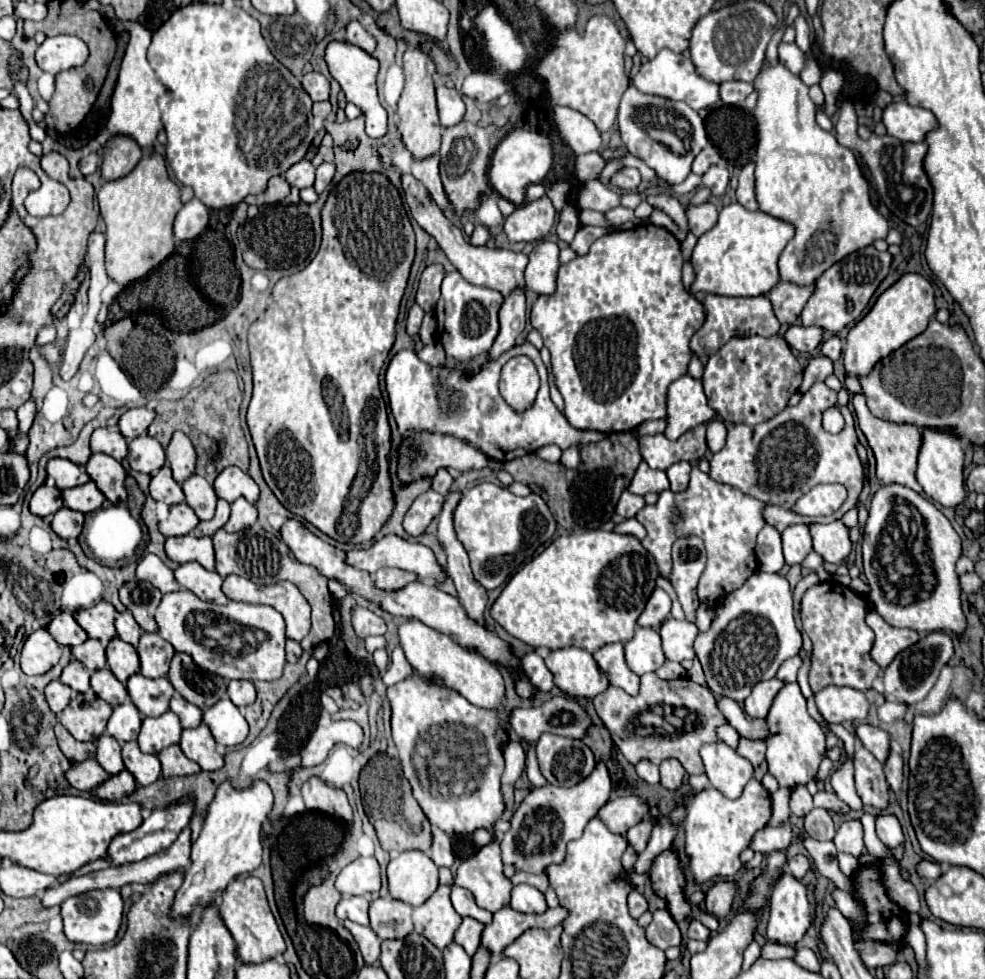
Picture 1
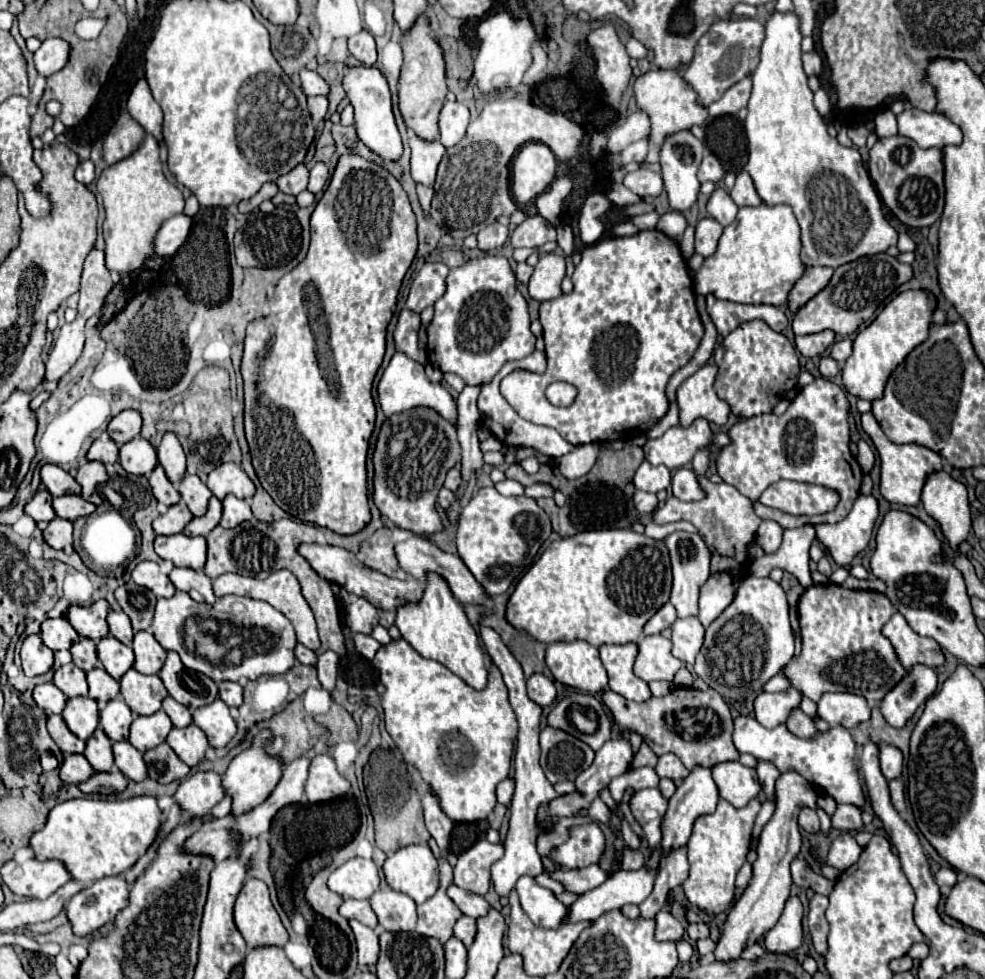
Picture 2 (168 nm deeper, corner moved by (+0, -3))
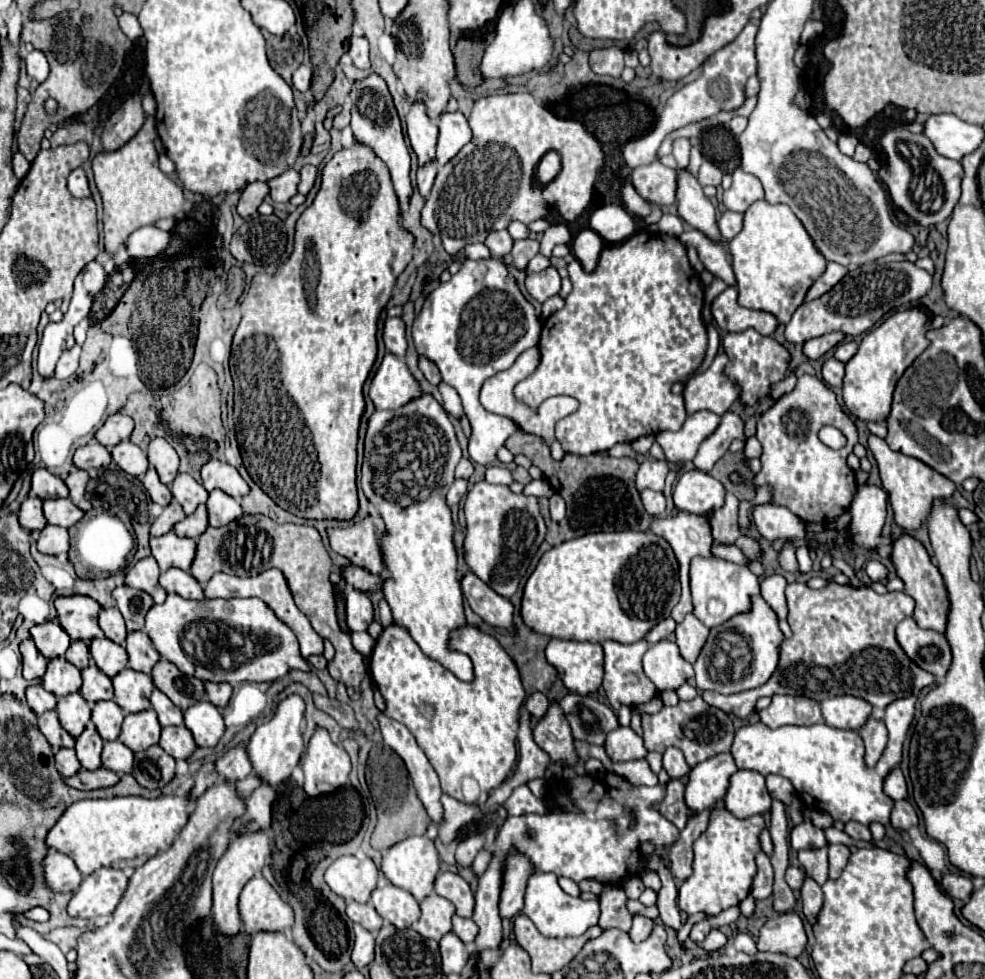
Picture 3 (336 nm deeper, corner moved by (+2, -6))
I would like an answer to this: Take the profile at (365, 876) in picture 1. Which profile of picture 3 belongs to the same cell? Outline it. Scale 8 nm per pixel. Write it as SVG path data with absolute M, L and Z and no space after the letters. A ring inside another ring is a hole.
M340 856L324 876L330 890L344 900L368 902L372 890L376 888L378 868L370 858Z

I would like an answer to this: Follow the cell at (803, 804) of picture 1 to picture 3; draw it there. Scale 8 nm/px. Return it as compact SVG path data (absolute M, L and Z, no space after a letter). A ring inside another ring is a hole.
M802 820L800 824L796 824L790 832L790 846L794 850L802 850L802 848L820 848L826 844L824 832L820 828L816 828L810 820Z

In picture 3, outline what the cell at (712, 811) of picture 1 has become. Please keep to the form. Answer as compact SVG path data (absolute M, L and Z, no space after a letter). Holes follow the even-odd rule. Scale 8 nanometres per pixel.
M714 808L708 828L694 842L692 876L684 880L678 890L678 906L686 914L704 912L708 916L720 914L732 906L738 906L750 892L752 878L756 874L754 856L760 852L758 834L764 828L760 814L750 818L736 818L726 808Z

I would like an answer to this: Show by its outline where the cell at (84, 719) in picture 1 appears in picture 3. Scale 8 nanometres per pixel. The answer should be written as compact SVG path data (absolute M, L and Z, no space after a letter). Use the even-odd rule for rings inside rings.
M80 694L62 696L58 700L56 712L58 712L58 718L62 722L62 728L74 738L78 738L90 722L90 706Z

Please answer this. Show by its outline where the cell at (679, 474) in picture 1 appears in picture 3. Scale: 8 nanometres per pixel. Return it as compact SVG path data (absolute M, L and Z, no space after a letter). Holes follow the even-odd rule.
M690 470L684 472L674 488L674 504L678 510L686 510L692 514L708 514L708 510L716 510L724 504L724 486L706 472Z

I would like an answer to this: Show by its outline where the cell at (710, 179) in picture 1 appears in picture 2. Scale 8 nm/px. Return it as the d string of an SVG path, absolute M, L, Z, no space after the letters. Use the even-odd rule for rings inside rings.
M716 189L708 201L708 213L722 225L728 227L728 223L734 223L738 207L732 201L732 197L724 189Z

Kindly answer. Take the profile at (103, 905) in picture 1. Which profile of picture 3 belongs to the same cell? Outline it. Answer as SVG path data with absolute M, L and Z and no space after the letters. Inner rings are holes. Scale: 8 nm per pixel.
M102 868L86 876L68 904L68 914L74 918L108 916L116 910L128 886L128 878L122 870Z

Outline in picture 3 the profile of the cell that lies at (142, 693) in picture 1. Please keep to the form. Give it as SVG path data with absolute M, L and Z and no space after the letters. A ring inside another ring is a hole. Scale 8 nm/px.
M124 668L118 676L112 678L112 684L114 700L126 714L144 712L150 708L150 694L154 690L154 682L148 674Z

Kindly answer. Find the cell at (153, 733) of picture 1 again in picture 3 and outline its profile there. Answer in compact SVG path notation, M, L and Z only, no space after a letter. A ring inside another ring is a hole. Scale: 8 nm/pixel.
M150 708L150 710L138 712L138 714L128 714L124 718L118 740L122 744L126 744L132 752L140 752L140 750L148 750L150 746L158 744L160 730L162 730L162 726L158 722L158 716Z

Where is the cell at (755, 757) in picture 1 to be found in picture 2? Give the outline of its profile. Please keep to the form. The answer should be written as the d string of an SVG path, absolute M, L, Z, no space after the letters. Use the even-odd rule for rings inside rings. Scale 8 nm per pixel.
M758 761L758 769L756 771L758 771L758 777L760 777L760 783L762 783L762 789L764 789L766 797L770 801L774 801L776 799L774 783L780 777L780 771L772 763L766 763L766 761Z

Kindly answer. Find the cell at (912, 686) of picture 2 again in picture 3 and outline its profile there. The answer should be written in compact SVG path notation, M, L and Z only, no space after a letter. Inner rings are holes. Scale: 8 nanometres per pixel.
M916 696L894 700L886 706L884 724L888 728L888 746L878 760L876 768L864 766L865 747L862 738L854 730L840 730L828 724L812 726L782 726L770 730L762 722L742 726L732 742L732 756L738 768L754 770L760 774L778 774L792 782L800 800L816 810L828 812L834 820L856 820L862 824L890 820L892 798L882 792L882 778L900 764L902 742L908 726L914 718Z

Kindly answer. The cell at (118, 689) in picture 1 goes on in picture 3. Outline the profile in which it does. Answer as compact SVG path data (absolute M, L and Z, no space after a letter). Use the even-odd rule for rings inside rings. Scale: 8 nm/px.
M90 664L88 668L82 670L82 688L80 688L80 694L84 696L84 700L92 706L100 700L112 700L114 698L114 690L112 690L112 680L102 674L98 670L96 664Z

